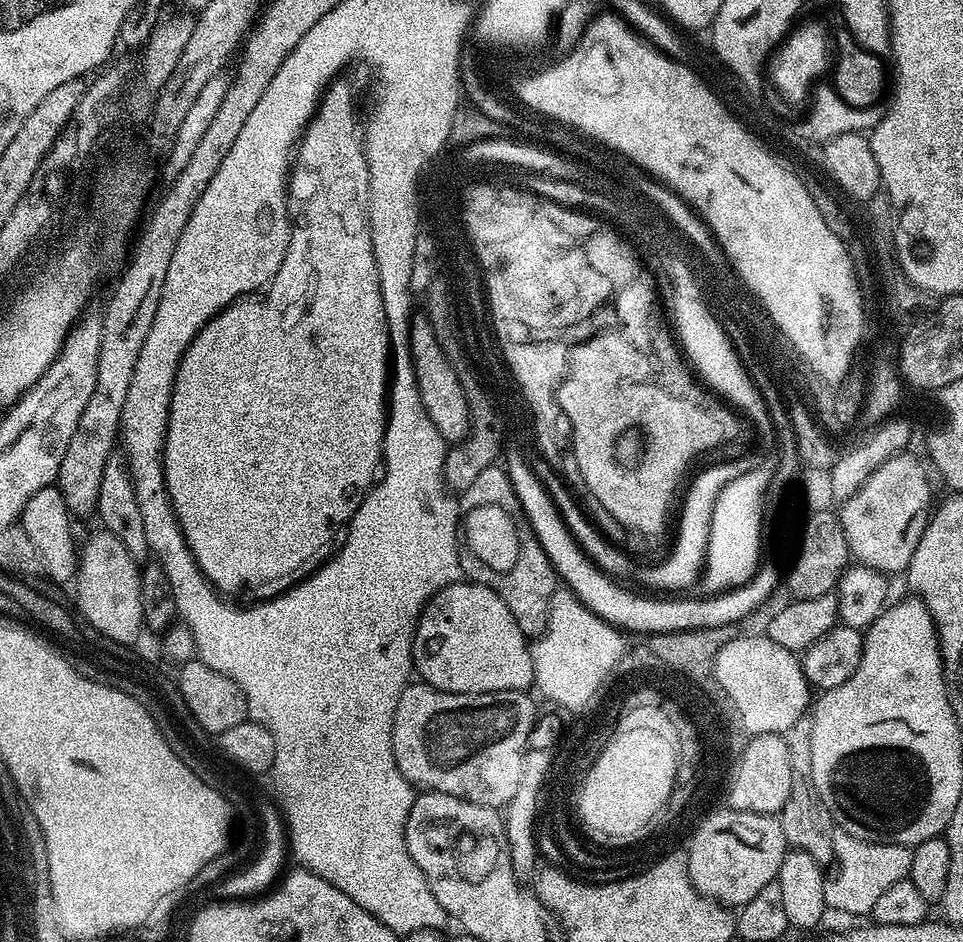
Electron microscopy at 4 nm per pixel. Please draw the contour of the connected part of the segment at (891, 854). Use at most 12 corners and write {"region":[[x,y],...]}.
{"region":[[833,831],[826,905],[852,916],[907,877],[912,848]]}

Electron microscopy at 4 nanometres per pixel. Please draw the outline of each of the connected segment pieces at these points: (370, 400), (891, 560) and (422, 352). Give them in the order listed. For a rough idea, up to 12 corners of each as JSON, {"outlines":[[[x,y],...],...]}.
{"outlines":[[[351,86],[282,266],[172,387],[168,497],[271,598],[382,464],[388,323]],[[905,450],[838,512],[849,553],[907,569],[934,504]],[[426,315],[408,341],[422,406],[445,442],[472,426],[460,376]]]}

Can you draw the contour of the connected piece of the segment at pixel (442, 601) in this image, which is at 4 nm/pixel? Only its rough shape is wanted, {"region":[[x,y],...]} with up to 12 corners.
{"region":[[485,584],[424,605],[412,663],[443,692],[531,689],[532,650]]}

